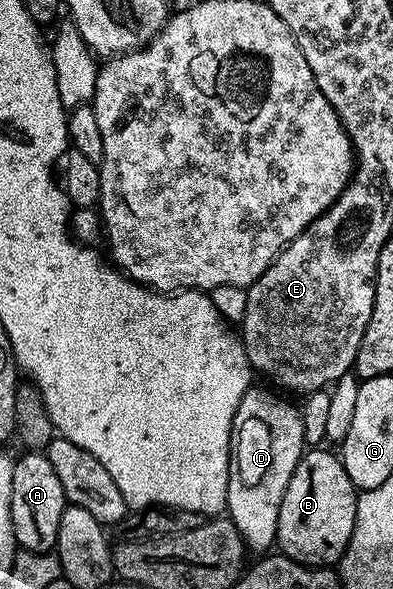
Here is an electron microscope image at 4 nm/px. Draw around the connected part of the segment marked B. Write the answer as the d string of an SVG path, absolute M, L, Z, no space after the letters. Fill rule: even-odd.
M312 447L301 456L300 462L290 475L290 483L286 487L286 495L282 499L282 507L278 515L276 541L279 552L283 556L299 561L302 565L313 567L332 567L343 558L348 550L348 544L356 522L356 499L358 490L352 484L350 475L346 475L343 460L332 453L327 453L324 447Z

